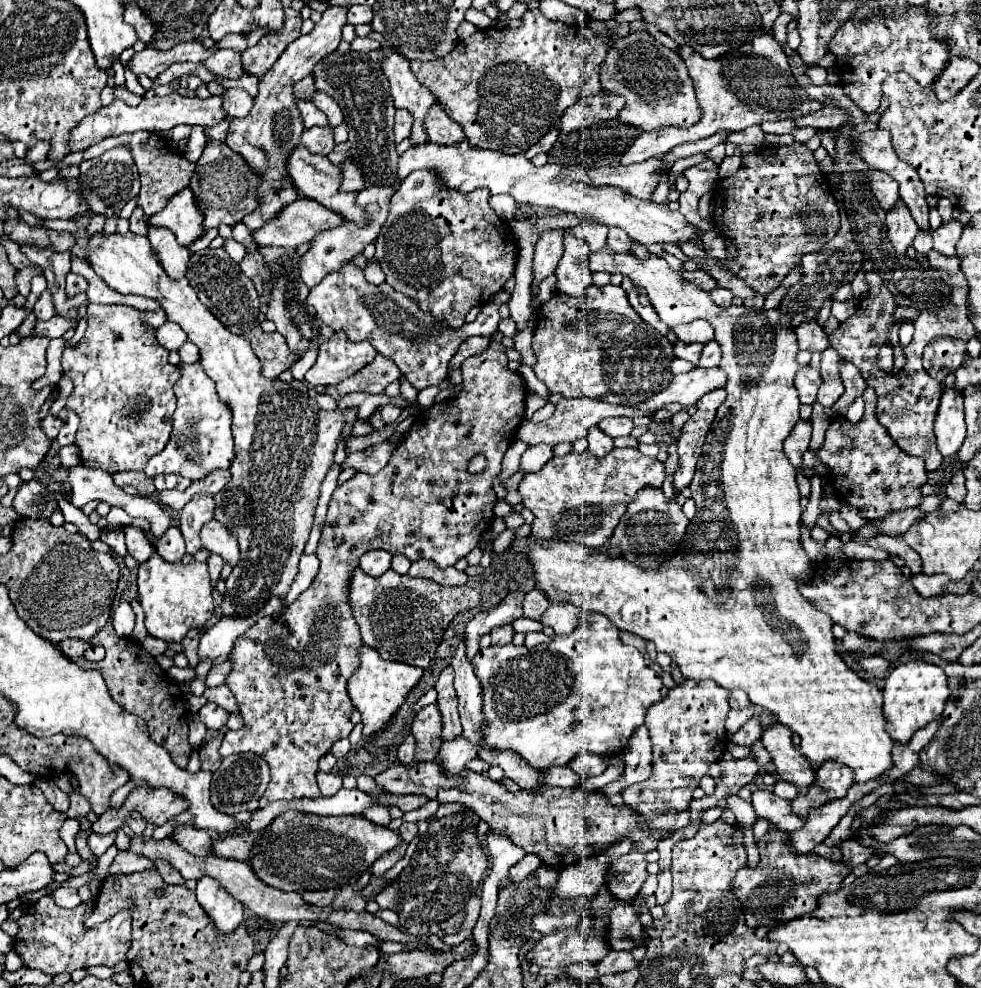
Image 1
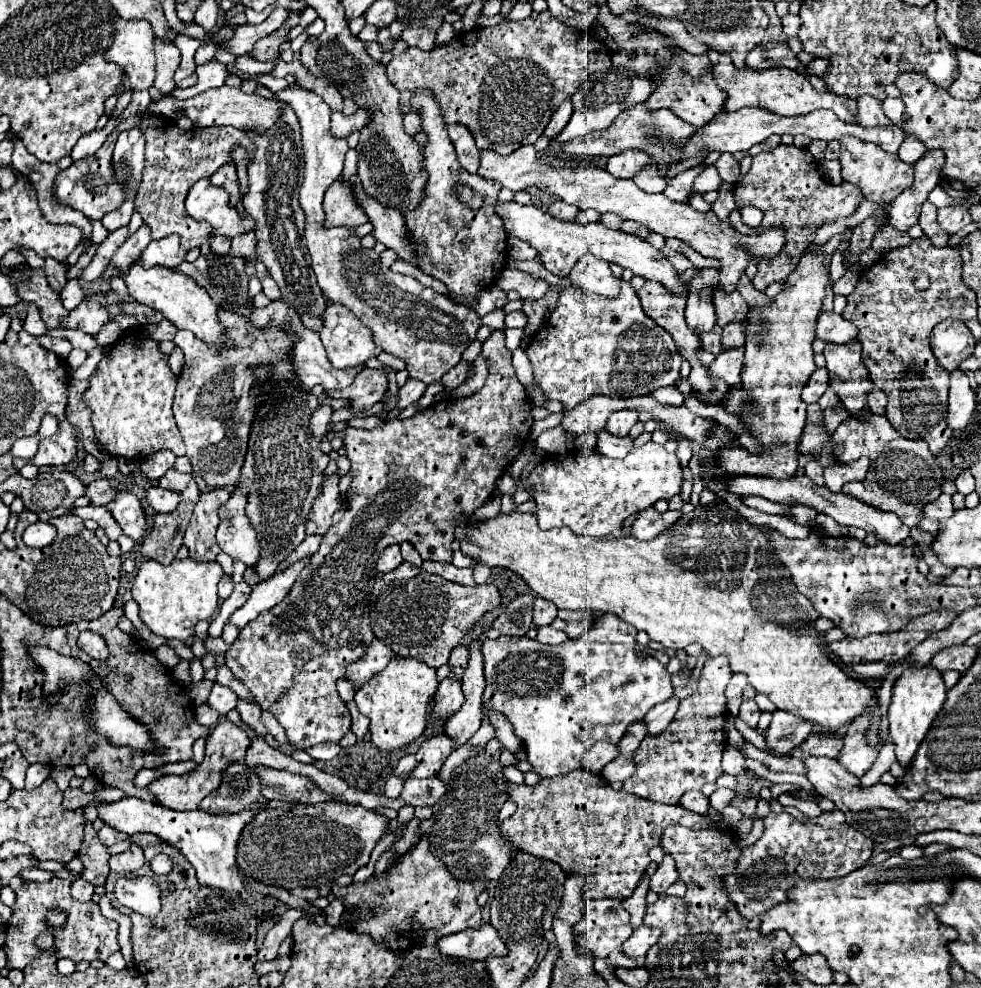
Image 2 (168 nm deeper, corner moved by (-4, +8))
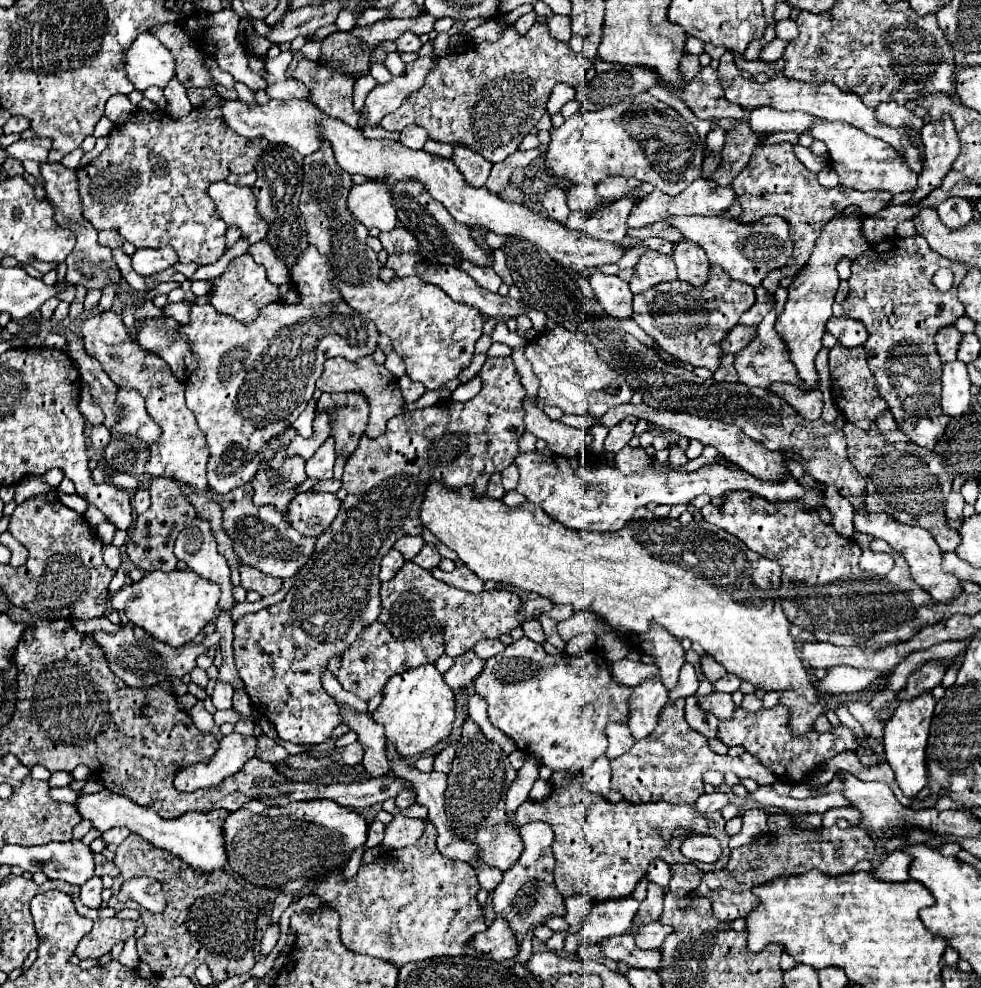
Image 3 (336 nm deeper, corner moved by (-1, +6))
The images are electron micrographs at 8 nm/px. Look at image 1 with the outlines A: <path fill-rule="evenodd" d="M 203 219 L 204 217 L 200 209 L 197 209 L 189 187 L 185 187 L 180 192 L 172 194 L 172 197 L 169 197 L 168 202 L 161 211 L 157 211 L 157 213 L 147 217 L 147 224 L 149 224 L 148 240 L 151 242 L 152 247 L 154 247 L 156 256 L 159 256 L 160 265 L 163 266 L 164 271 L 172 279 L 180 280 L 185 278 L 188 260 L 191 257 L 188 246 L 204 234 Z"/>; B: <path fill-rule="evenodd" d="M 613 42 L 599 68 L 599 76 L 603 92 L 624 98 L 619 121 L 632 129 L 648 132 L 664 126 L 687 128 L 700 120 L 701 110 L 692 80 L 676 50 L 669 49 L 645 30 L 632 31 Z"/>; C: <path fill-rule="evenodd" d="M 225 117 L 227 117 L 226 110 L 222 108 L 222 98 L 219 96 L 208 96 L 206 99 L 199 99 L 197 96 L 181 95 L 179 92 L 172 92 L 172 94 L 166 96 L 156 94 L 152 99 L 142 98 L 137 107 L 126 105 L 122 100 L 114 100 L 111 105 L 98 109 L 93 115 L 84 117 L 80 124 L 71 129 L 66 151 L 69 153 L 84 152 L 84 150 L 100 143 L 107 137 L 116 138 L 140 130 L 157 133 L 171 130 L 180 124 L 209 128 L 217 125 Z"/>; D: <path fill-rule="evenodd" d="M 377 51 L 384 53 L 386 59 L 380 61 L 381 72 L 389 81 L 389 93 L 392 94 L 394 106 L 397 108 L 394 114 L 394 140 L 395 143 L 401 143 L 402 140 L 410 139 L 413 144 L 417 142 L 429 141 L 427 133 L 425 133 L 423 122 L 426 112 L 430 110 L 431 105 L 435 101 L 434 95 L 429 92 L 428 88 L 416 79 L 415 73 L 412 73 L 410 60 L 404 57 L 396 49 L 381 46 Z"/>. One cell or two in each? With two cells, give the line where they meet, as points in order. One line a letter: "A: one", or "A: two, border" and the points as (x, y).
A: two, border (149, 226), (155, 225), (169, 228), (175, 238), (187, 247)
B: one
C: one
D: two, border (397, 108), (405, 108), (413, 117), (409, 138)

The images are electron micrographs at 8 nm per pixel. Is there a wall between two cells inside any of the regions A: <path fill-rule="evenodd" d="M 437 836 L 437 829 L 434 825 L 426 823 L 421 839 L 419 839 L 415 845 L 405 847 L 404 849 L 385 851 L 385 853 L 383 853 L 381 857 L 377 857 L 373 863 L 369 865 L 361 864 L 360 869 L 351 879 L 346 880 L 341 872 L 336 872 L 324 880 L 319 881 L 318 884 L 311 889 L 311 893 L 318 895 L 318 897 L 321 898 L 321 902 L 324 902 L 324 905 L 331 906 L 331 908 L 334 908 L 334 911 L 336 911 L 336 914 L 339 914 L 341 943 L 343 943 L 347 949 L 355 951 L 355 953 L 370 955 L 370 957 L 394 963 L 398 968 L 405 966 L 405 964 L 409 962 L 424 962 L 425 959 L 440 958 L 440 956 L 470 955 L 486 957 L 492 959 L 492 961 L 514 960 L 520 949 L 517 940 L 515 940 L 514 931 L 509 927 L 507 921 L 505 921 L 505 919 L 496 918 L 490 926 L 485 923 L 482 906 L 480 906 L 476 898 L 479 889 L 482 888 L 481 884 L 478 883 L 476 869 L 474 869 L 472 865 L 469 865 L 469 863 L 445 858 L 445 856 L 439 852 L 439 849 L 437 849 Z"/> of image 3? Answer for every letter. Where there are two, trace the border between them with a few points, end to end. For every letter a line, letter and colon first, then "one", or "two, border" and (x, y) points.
A: two, border (488, 926), (485, 930), (477, 932), (467, 942), (467, 945), (478, 955)

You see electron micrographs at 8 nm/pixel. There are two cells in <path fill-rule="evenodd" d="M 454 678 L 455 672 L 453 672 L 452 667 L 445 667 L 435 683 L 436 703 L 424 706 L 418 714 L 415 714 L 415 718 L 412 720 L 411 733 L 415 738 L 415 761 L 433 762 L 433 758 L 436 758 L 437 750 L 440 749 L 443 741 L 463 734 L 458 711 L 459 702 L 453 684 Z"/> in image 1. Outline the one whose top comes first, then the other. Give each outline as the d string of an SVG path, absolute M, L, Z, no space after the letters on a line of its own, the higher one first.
M448 666L440 672L435 683L435 691L437 691L435 705L441 713L443 723L441 737L443 741L463 734L458 711L459 702L453 684L454 678L455 672L453 672L451 666Z
M437 705L424 706L415 714L411 723L411 733L415 738L415 761L433 762L443 742L442 728L441 713Z

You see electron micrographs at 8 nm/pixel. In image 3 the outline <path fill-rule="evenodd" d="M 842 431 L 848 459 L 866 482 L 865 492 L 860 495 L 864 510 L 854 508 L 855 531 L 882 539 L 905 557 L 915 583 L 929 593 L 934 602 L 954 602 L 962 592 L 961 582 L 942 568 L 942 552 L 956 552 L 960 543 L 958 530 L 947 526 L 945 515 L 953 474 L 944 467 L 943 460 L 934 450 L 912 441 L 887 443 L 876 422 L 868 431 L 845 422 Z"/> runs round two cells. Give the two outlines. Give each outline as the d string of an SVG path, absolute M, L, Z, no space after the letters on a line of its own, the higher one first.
M845 422L842 431L847 444L848 459L861 477L865 478L866 489L860 495L864 510L884 512L893 516L898 523L926 529L941 548L941 552L956 552L960 536L958 530L947 526L945 515L945 502L952 491L954 476L944 467L939 454L912 441L887 443L876 422L872 423L868 431Z
M854 508L853 525L856 532L866 533L875 539L882 539L898 554L905 557L915 583L921 590L929 593L934 602L950 603L960 596L962 592L960 580L943 570L941 548L926 529L898 523L893 516L884 512L869 512L860 508Z

